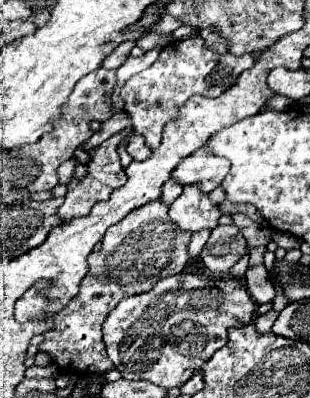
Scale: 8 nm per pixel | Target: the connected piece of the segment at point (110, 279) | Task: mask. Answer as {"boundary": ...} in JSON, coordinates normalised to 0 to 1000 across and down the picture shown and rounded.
{"boundary":[[[494,503],[455,523],[435,523],[423,538],[410,538],[410,548],[397,548],[384,563],[358,568],[332,598],[332,628],[326,633],[300,633],[281,658],[287,658],[287,683],[261,709],[255,739],[223,759],[223,769],[210,779],[197,779],[177,794],[177,824],[145,834],[145,854],[126,869],[132,884],[152,884],[165,894],[165,910],[203,935],[203,940],[255,940],[255,945],[326,945],[345,930],[371,925],[352,910],[352,894],[339,889],[339,859],[326,849],[326,819],[339,809],[339,799],[352,794],[352,784],[410,744],[448,739],[448,734],[481,734],[519,698],[539,693],[565,693],[584,688],[610,638],[603,638],[603,618],[610,618],[610,598],[616,588],[597,588],[597,578],[584,578],[565,558],[552,558],[545,538],[539,538],[545,518],[526,513],[519,503]]]}

